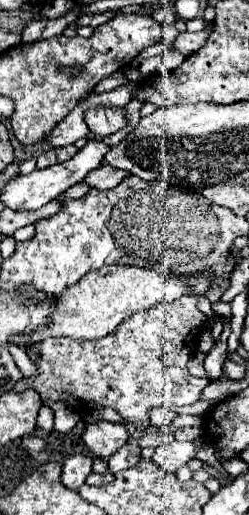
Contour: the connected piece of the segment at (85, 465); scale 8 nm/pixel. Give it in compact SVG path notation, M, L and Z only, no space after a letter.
M82 454L70 456L64 460L62 484L68 486L70 490L78 490L90 472L92 472L92 460L88 456L82 456Z

